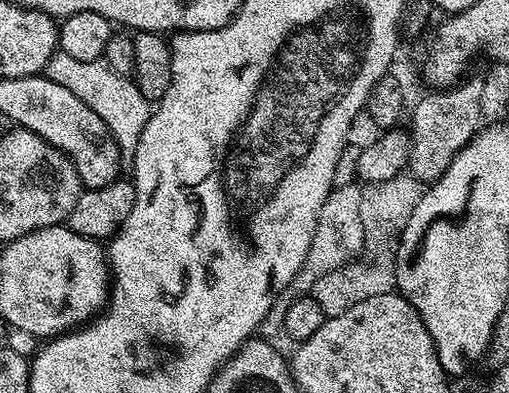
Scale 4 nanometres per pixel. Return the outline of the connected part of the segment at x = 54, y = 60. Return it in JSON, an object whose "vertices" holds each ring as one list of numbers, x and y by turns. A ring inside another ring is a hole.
{"vertices":[[58,50,49,58,45,75,53,82,59,83,60,86,65,86,65,90,77,94,77,98,81,98,81,102,85,102,85,106,89,106,89,110,93,110,97,114,97,118,101,118,101,122,105,122,105,126,109,126,109,130,119,147,120,169,127,174,134,173,137,142,141,138,141,130,145,130,145,122,149,122,153,111,152,101,147,100,145,94,141,94,141,90,135,85,134,79,117,74,102,59,93,62,80,62,79,59]]}

